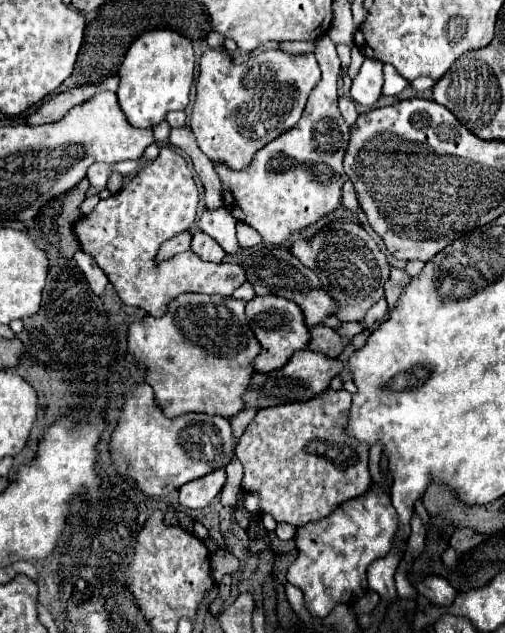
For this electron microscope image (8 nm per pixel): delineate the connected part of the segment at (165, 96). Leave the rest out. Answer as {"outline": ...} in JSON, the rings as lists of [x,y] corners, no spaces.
{"outline":[[[155,29],[143,33],[129,47],[119,67],[119,105],[135,127],[159,125],[169,111],[185,109],[189,103],[189,89],[193,83],[195,55],[191,41],[169,29]]]}

